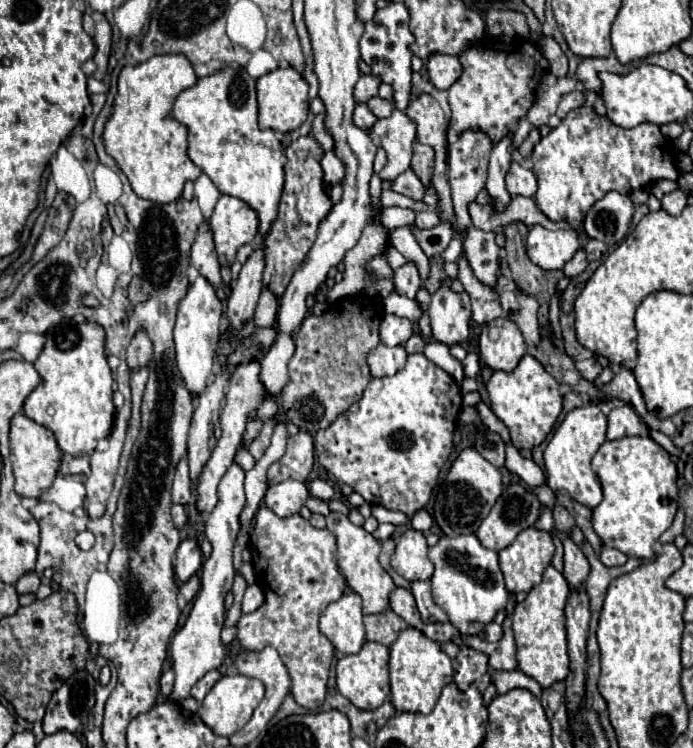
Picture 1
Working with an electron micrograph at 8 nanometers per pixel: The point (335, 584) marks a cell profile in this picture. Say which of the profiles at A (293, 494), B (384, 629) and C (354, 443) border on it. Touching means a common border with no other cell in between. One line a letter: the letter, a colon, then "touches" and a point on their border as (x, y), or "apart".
A: touches (276, 513)
B: apart
C: apart

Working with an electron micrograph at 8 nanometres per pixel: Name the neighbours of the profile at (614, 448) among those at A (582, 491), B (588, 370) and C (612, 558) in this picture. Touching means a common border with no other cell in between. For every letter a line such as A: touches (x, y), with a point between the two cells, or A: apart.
A: touches (597, 475)
B: apart
C: touches (617, 549)

